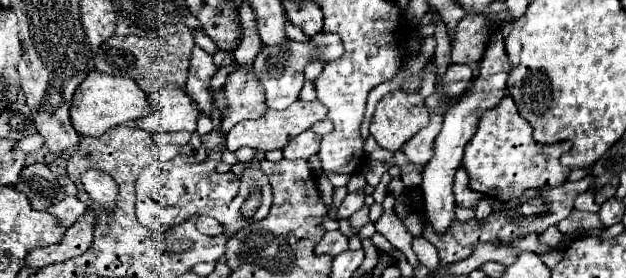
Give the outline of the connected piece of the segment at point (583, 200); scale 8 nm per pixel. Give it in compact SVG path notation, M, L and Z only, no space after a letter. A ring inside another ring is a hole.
M591 192L579 196L579 198L575 200L575 208L577 208L577 210L583 210L583 212L599 212L599 206L595 204Z

